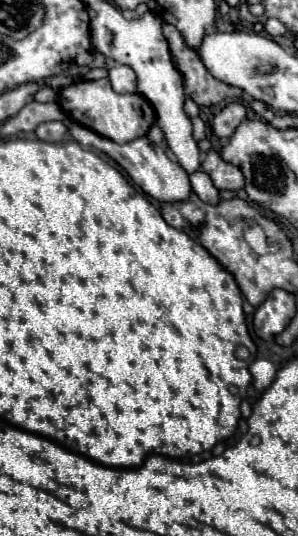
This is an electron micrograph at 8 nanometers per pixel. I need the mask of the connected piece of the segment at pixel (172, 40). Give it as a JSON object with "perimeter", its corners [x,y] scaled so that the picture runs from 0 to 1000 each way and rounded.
{"perimeter":[[[564,43],[550,47],[550,69],[570,80],[570,95],[577,95],[591,125],[617,140],[617,159],[631,151],[624,174],[644,188],[658,188],[664,196],[711,200],[758,185],[812,185],[805,166],[772,162],[698,136],[671,103],[617,80],[604,58],[584,47],[564,47]]]}

